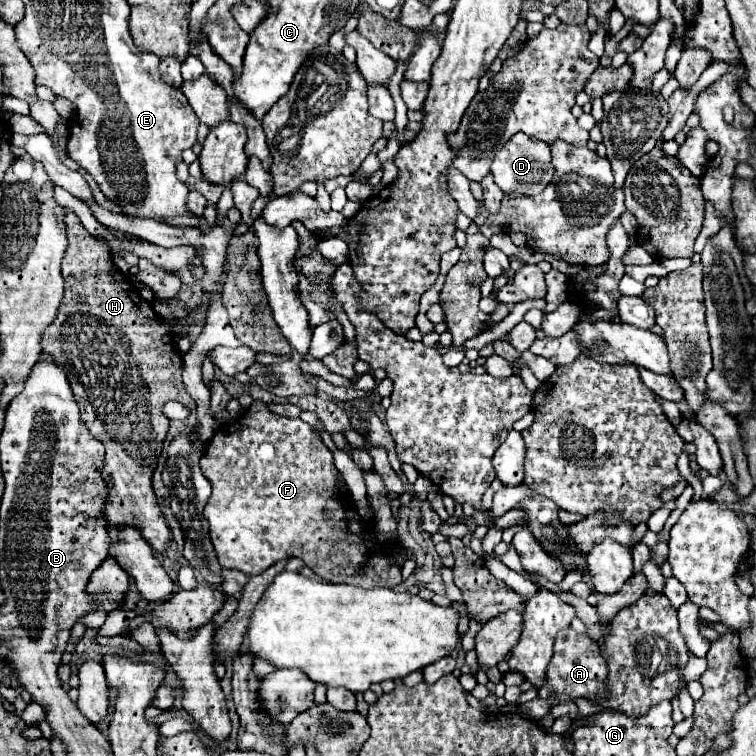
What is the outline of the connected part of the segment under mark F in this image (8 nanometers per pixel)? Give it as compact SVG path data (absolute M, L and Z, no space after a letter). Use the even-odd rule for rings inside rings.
M253 402L239 420L215 432L215 436L207 442L201 466L205 478L213 486L213 494L205 506L205 518L209 520L211 542L223 568L237 568L251 576L261 574L287 556L297 556L327 582L347 582L361 588L391 588L403 582L401 564L407 558L413 558L413 554L403 550L403 556L397 556L397 550L387 550L385 556L385 550L373 538L373 522L367 522L365 528L365 524L359 522L357 512L351 508L349 514L349 510L341 504L333 454L313 426L301 422L299 418L277 416L267 408L267 404Z

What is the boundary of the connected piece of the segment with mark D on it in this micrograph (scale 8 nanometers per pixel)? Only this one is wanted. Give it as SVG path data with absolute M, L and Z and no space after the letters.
M515 134L507 140L507 144L495 154L495 160L491 164L491 174L497 182L497 186L505 194L539 194L547 182L551 182L553 166L551 166L551 154L549 144L543 140L537 140L527 134Z

